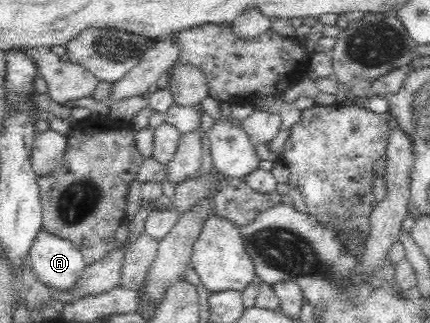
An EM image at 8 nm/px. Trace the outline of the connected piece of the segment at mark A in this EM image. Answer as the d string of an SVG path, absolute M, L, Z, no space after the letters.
M43 230L35 238L27 260L37 280L59 292L77 288L87 265L77 246Z

